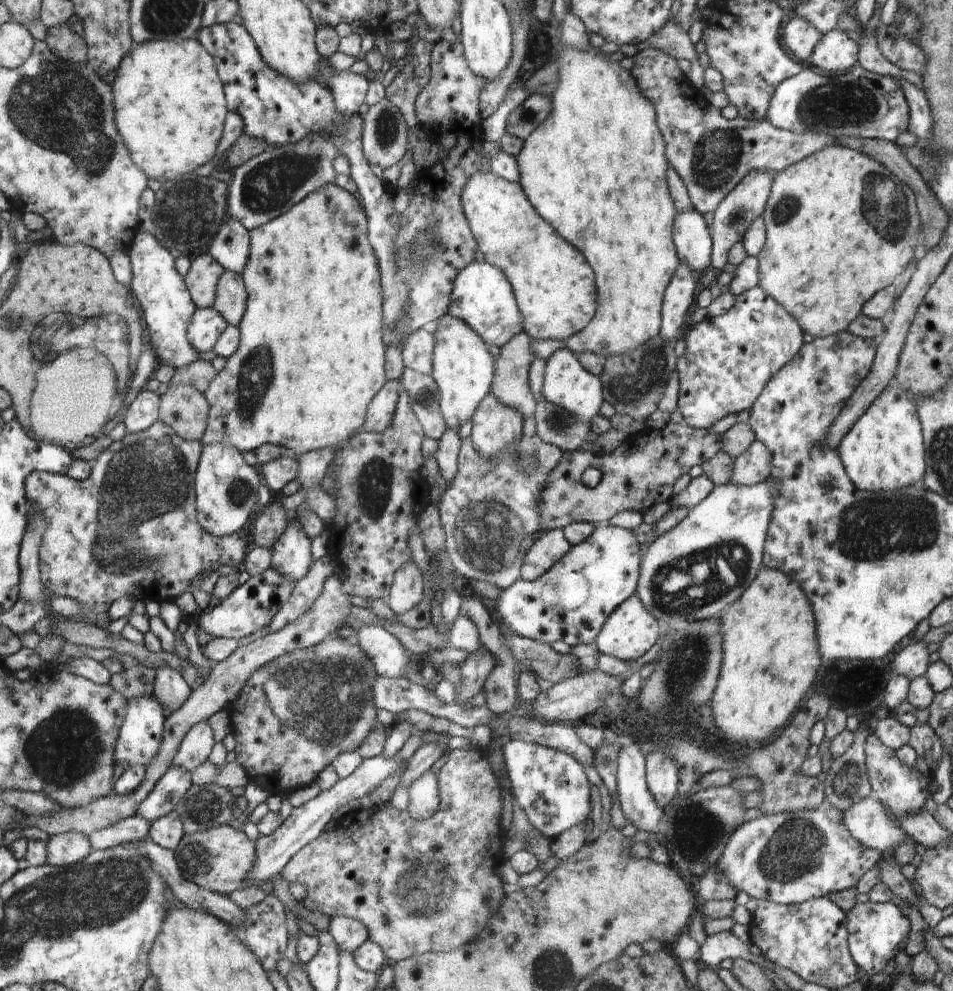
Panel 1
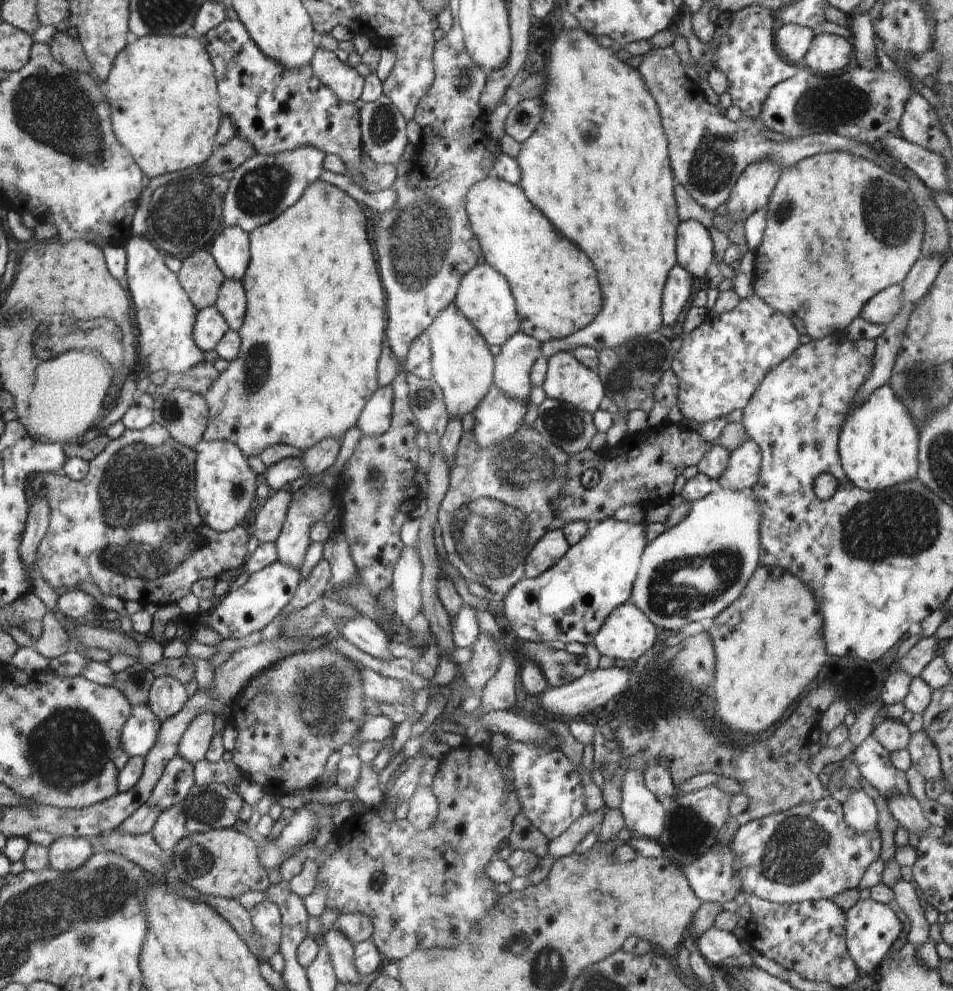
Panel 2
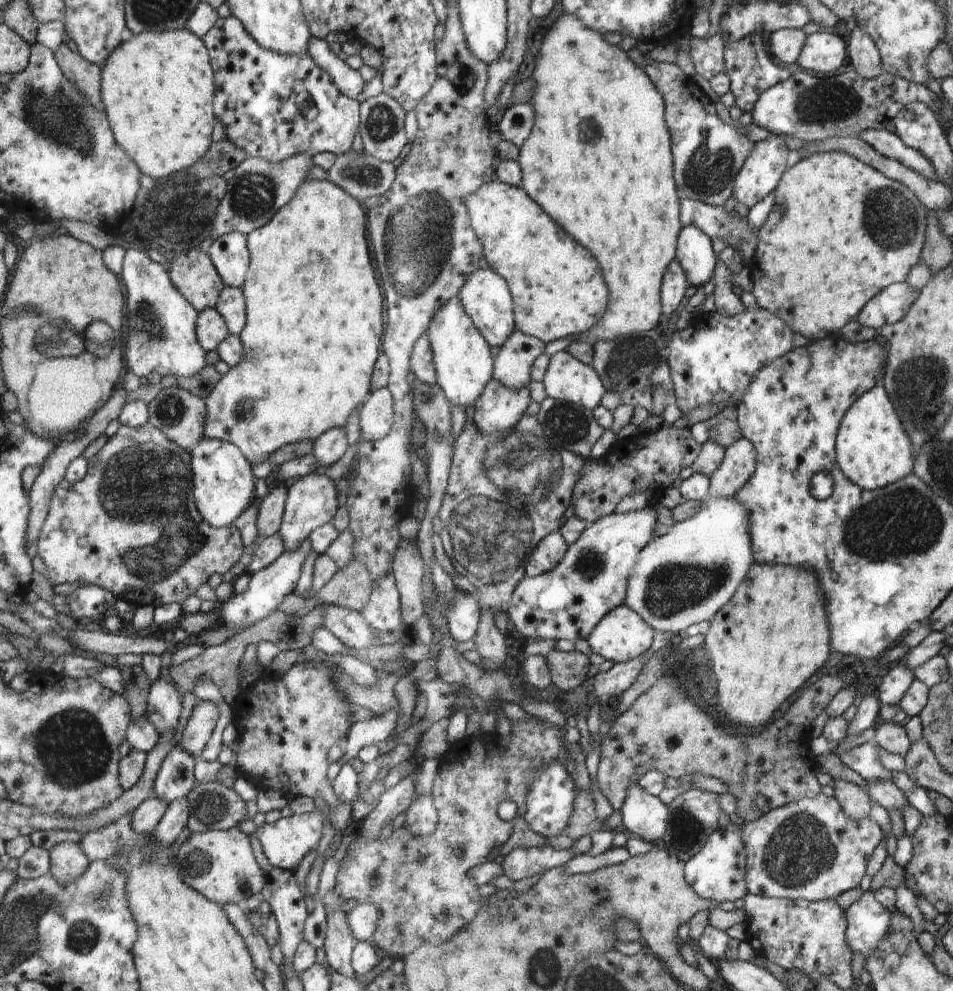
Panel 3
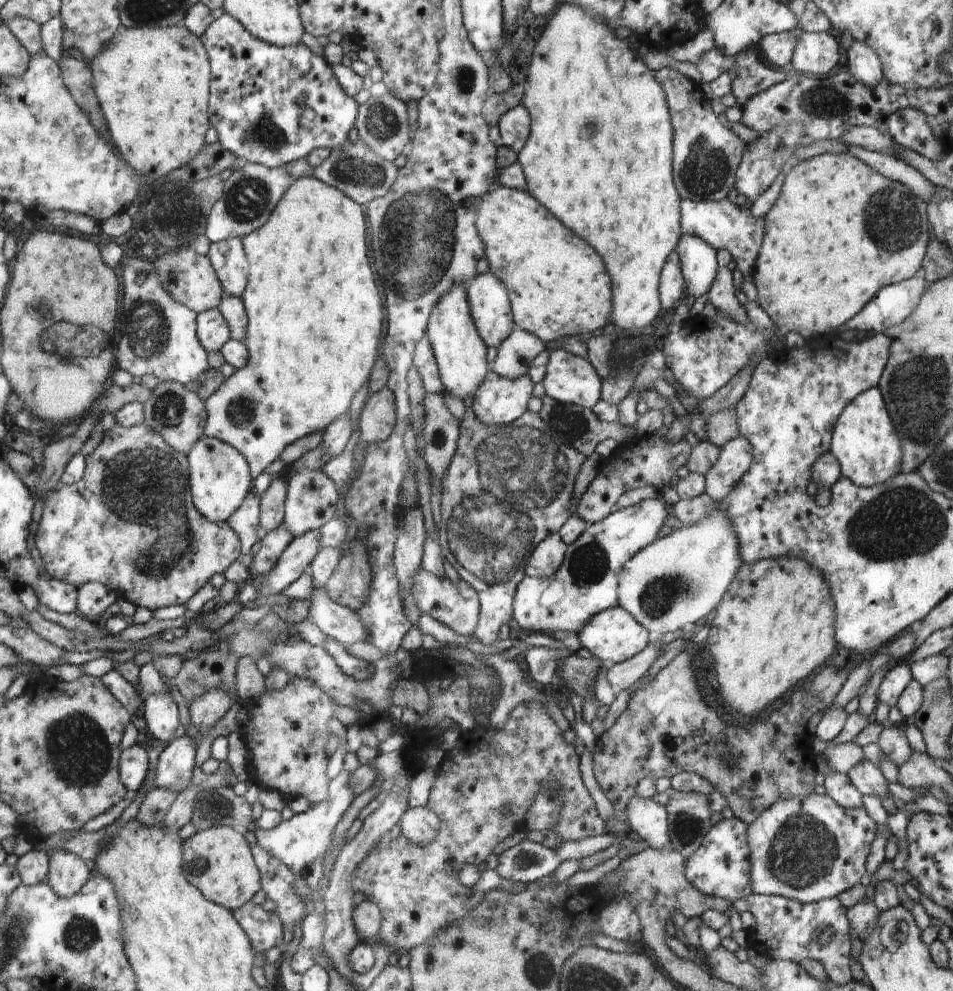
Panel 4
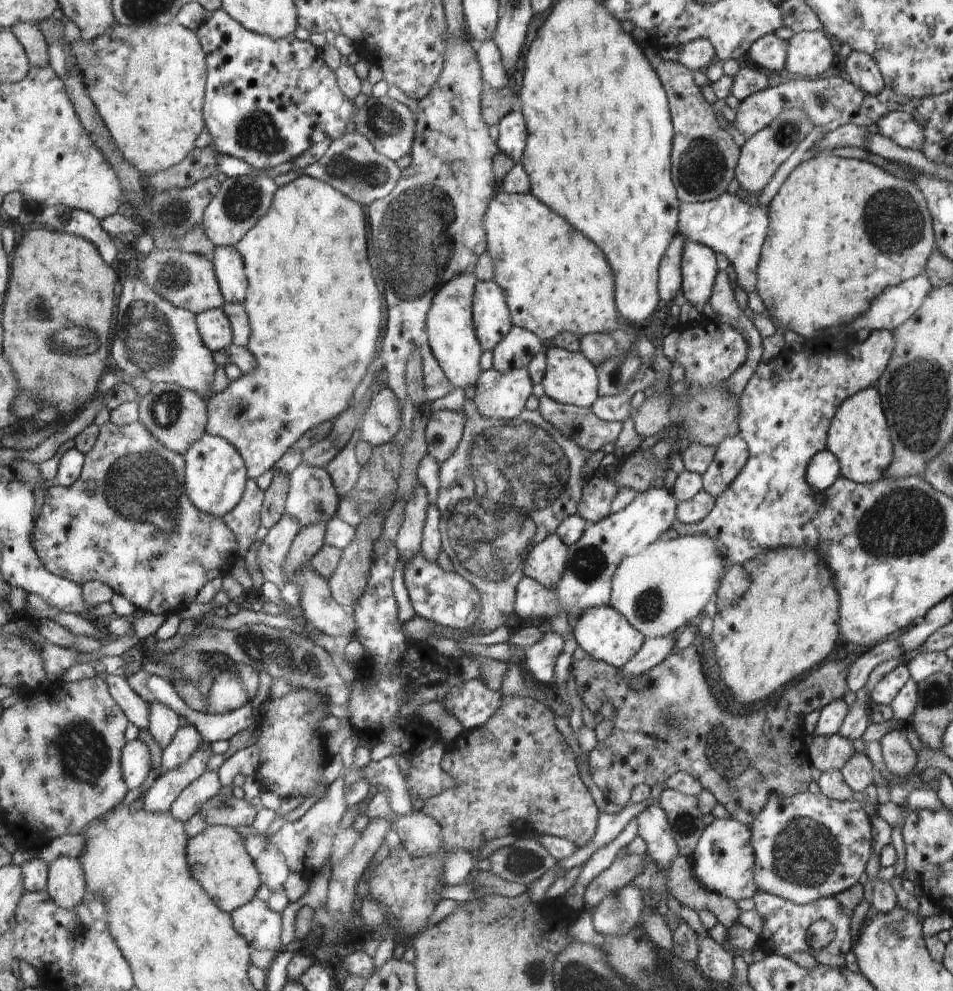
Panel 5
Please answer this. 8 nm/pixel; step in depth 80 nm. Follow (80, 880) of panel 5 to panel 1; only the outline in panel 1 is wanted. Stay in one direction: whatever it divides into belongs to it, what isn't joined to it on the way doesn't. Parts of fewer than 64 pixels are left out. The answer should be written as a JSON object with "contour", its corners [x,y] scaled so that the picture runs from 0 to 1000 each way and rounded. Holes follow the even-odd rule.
{"contour":[[[86,841],[55,843],[49,850],[49,871],[59,874],[75,874],[94,863],[94,851]]]}

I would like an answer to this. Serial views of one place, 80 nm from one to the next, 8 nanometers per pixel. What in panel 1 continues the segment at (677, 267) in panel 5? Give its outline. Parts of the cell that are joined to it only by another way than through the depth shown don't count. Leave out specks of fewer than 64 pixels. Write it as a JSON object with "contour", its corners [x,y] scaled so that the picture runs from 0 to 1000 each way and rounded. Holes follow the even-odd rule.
{"contour":[[[716,263],[697,297],[693,340],[698,344],[708,345],[716,339],[714,329],[718,327],[718,319],[728,303],[728,293],[731,292],[728,289],[732,289],[732,283],[728,283],[728,274]]]}

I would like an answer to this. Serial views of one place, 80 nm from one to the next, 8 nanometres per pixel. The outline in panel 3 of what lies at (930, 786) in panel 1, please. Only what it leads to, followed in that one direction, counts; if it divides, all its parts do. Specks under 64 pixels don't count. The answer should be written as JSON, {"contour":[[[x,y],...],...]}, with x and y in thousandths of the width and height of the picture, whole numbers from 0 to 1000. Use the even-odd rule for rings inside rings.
{"contour":[[[911,749],[906,752],[895,753],[880,761],[884,771],[887,771],[902,781],[908,788],[923,788],[932,786],[936,788],[935,779],[923,771],[920,765],[918,750]]]}

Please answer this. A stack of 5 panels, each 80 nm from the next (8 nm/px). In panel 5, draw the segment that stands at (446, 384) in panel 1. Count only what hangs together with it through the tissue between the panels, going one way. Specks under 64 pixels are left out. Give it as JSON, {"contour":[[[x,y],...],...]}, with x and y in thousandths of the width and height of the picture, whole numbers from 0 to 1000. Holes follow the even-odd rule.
{"contour":[[[483,275],[478,285],[470,284],[466,293],[462,293],[462,301],[458,301],[458,309],[453,309],[453,317],[448,317],[447,343],[454,360],[460,364],[471,386],[478,392],[487,393],[491,387],[502,383],[504,375],[504,359],[508,355],[502,342],[497,324],[498,289],[502,285],[497,275]]]}

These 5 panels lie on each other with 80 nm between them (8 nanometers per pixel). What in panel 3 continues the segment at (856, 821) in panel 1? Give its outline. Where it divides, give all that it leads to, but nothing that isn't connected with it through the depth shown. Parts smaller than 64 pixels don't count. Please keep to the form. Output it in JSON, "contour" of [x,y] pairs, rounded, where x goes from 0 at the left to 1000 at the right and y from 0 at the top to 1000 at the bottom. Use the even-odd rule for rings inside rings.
{"contour":[[[886,786],[873,787],[871,793],[875,796],[875,805],[892,825],[900,827],[912,823],[915,807],[906,795]]]}

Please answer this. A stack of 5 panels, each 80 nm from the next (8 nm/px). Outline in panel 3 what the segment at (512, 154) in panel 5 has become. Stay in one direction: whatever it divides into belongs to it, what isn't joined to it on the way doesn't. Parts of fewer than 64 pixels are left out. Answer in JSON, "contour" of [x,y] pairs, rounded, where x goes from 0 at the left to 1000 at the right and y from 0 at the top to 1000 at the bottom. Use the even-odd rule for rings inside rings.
{"contour":[[[541,105],[528,113],[520,129],[528,141],[533,141],[546,149],[556,137],[558,125],[560,125],[558,107],[556,105]]]}

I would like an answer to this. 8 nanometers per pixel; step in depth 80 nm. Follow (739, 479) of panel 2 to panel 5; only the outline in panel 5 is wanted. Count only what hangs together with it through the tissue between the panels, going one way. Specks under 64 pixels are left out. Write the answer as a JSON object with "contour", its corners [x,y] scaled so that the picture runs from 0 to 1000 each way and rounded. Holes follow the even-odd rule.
{"contour":[[[776,439],[760,441],[751,450],[745,470],[736,478],[738,493],[751,504],[774,480],[786,460],[783,445]]]}

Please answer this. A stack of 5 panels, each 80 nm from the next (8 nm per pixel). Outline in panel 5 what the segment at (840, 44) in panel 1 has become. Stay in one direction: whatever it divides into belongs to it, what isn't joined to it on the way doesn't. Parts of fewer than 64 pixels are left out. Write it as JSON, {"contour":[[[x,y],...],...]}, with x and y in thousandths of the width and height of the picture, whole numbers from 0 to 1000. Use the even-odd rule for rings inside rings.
{"contour":[[[863,31],[833,33],[826,40],[823,74],[828,77],[858,77],[867,73],[875,63],[871,40]]]}

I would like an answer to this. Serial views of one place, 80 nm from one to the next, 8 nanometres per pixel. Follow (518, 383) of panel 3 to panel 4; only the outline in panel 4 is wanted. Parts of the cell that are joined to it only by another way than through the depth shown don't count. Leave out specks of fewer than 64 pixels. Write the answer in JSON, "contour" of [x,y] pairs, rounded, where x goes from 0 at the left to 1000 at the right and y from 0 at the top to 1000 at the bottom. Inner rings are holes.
{"contour":[[[541,329],[536,339],[522,351],[516,374],[534,382],[553,377],[558,363],[572,352],[572,347],[565,338]]]}

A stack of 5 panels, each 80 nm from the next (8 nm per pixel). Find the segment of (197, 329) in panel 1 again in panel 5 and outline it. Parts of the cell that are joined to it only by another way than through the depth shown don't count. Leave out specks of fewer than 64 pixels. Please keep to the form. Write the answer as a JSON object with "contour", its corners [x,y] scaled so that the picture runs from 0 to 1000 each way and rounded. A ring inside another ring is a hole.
{"contour":[[[231,312],[217,313],[209,316],[208,332],[213,345],[222,353],[237,353],[246,344],[246,334],[238,316]]]}

